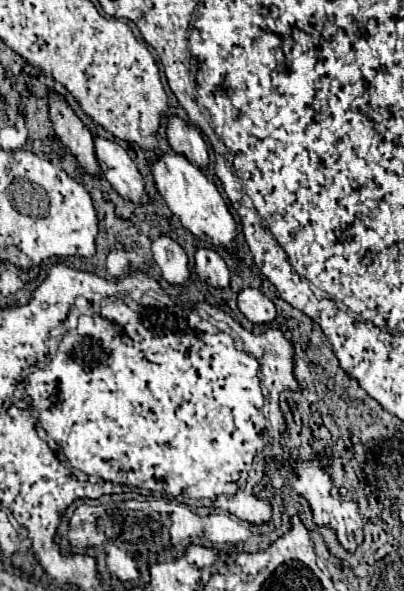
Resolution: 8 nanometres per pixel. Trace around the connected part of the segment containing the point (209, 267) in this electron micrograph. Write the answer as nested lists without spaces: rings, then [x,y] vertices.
[[[198,248],[194,254],[194,270],[202,280],[206,280],[208,286],[228,288],[228,282],[230,282],[228,266],[216,250]]]

